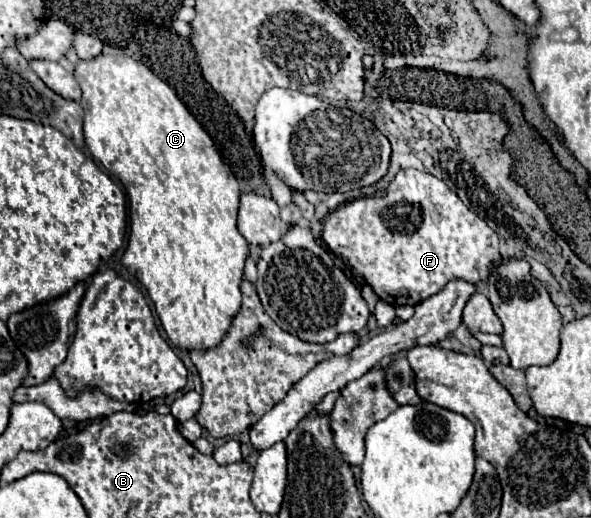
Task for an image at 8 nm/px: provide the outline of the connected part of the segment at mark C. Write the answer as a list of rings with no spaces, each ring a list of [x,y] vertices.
[[[100,54],[92,60],[78,60],[74,76],[82,88],[86,146],[92,158],[122,182],[130,200],[130,238],[122,264],[148,290],[168,338],[178,348],[212,348],[226,334],[242,302],[240,280],[248,242],[236,230],[238,180],[220,158],[208,132],[146,64],[130,56]]]

